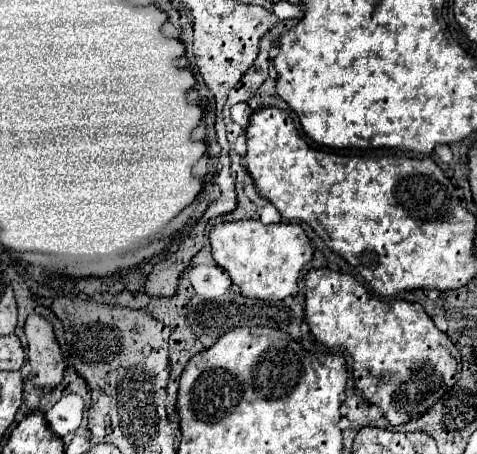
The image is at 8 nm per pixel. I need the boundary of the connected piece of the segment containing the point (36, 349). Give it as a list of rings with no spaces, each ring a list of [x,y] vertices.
[[[32,313],[26,319],[24,333],[28,339],[28,381],[34,387],[56,387],[62,381],[64,365],[58,341],[52,331],[52,323]]]

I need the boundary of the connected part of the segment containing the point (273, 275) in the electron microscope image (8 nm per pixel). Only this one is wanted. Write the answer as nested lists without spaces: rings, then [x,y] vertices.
[[[258,219],[220,223],[220,225],[212,227],[212,231],[210,231],[210,245],[212,245],[212,257],[230,275],[232,283],[240,287],[244,297],[268,299],[268,301],[282,301],[284,297],[296,297],[298,295],[298,277],[300,277],[304,265],[310,263],[314,257],[314,249],[306,237],[306,231],[298,223],[264,225]]]

